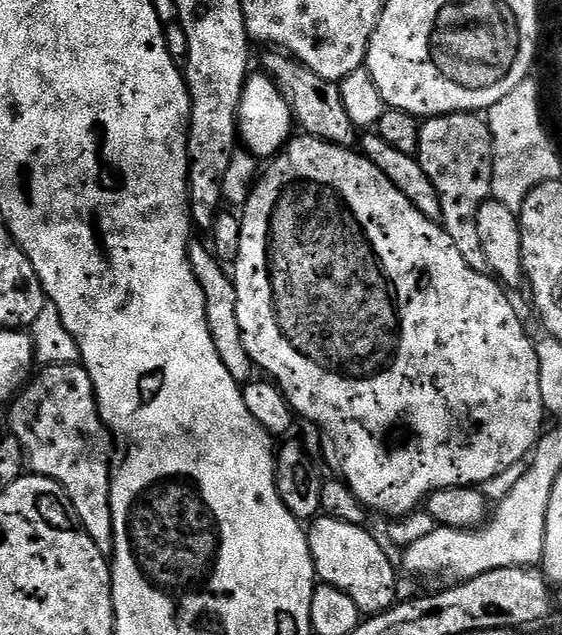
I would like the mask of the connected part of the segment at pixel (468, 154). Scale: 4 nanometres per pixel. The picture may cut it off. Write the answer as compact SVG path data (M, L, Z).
M445 113L442 117L431 117L421 122L420 147L417 151L424 175L432 179L436 195L440 195L441 226L456 243L464 263L472 271L490 273L490 264L480 244L478 216L480 207L491 200L490 188L494 174L494 140L490 127L478 113Z

